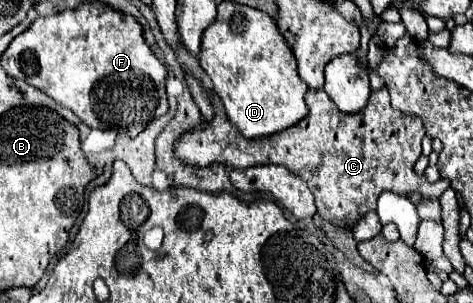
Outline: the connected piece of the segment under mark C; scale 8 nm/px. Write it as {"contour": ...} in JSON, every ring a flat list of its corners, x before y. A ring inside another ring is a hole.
{"contour":[[323,89,311,91,311,111,299,125,253,141,243,139,239,129,229,123,215,93,211,93,211,99,215,119,177,141,175,153,179,159,195,167,207,167,211,163,223,163,233,169,283,165,309,185,315,195,319,215,333,225,353,227,363,215,375,211,377,197,383,191,399,195,421,193,425,197,439,199,439,195,451,187,449,181,429,183,425,175,417,175,413,171,421,157,421,139,425,135,423,121,415,115,395,111,385,89,373,91,367,107,353,115,341,113]]}

